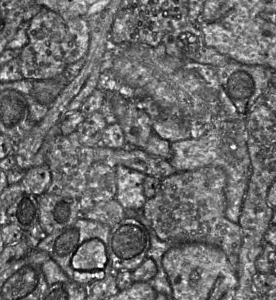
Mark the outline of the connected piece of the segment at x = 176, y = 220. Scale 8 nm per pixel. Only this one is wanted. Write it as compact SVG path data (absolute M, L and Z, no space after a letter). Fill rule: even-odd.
M216 166L176 172L161 179L154 197L146 200L142 215L150 222L157 237L173 246L183 243L204 243L223 250L231 268L237 272L242 246L242 231L225 216L227 175Z

